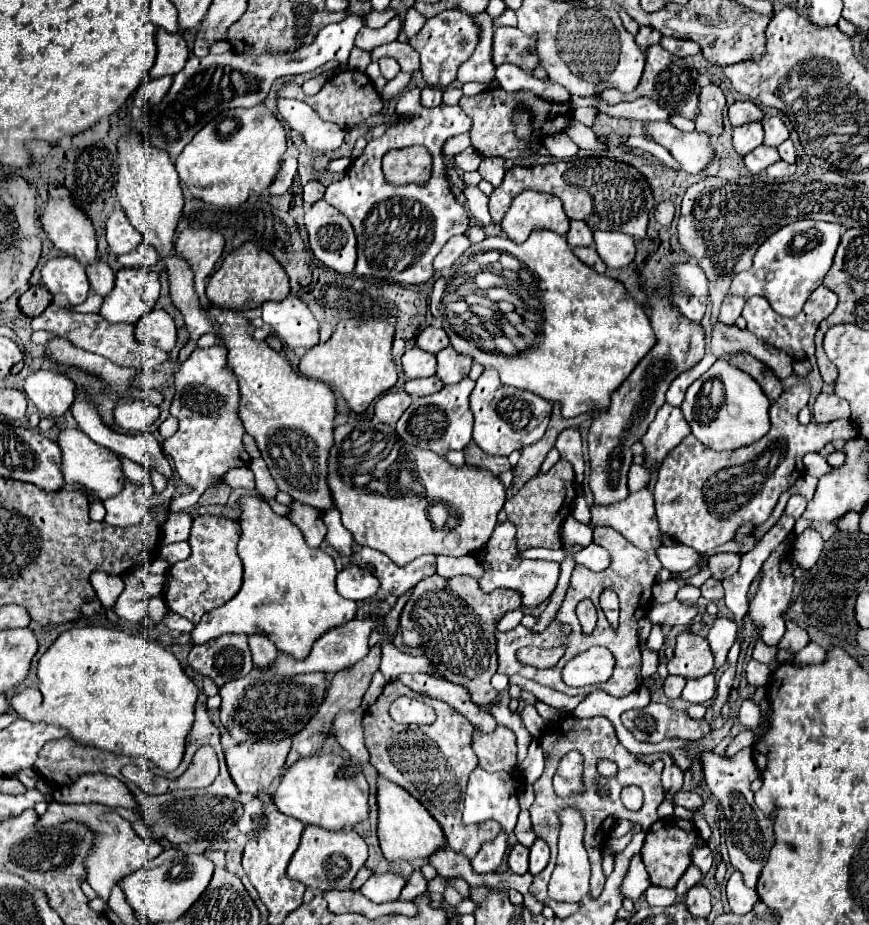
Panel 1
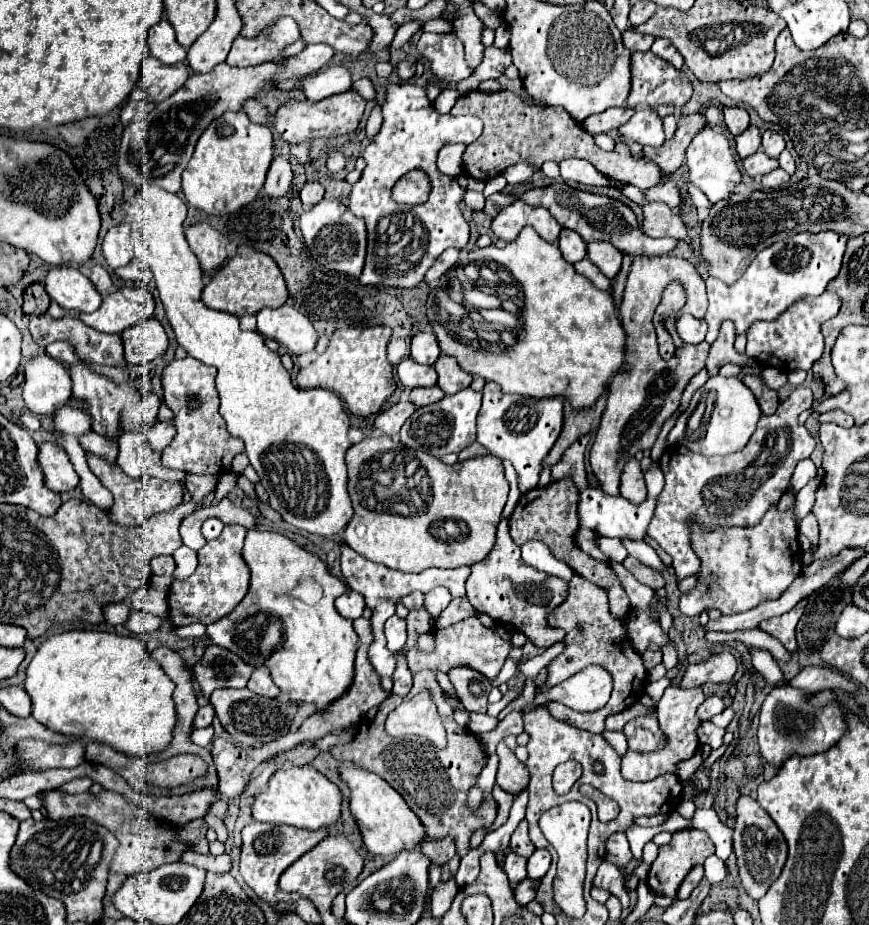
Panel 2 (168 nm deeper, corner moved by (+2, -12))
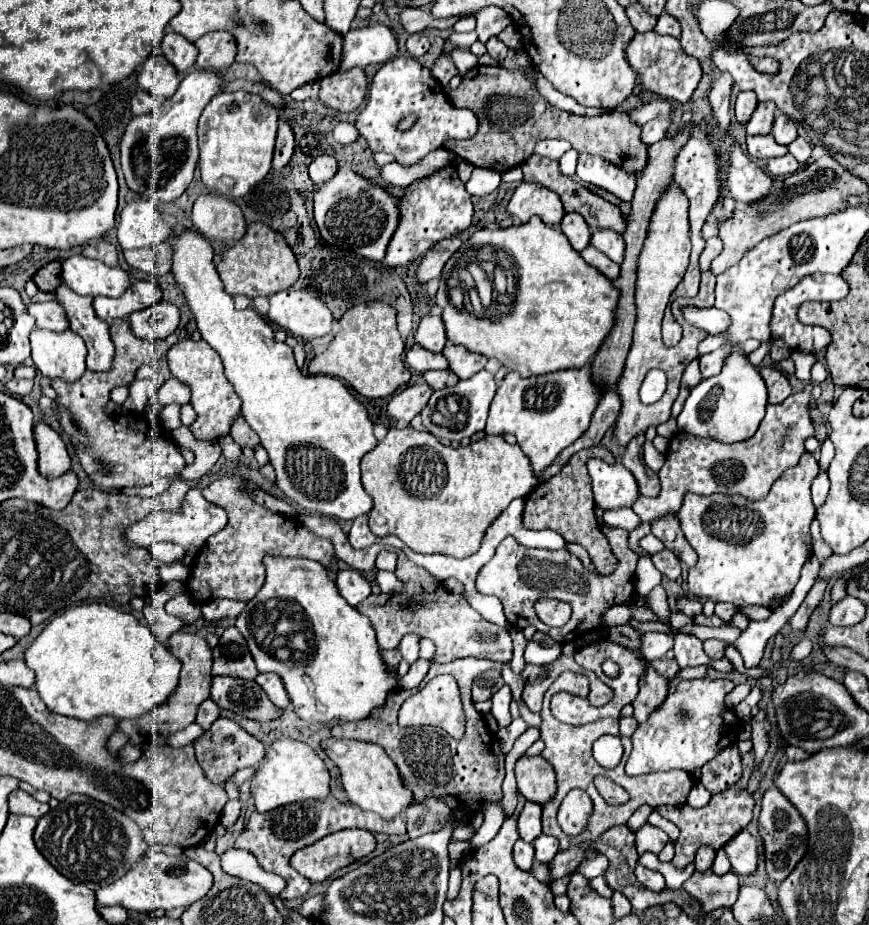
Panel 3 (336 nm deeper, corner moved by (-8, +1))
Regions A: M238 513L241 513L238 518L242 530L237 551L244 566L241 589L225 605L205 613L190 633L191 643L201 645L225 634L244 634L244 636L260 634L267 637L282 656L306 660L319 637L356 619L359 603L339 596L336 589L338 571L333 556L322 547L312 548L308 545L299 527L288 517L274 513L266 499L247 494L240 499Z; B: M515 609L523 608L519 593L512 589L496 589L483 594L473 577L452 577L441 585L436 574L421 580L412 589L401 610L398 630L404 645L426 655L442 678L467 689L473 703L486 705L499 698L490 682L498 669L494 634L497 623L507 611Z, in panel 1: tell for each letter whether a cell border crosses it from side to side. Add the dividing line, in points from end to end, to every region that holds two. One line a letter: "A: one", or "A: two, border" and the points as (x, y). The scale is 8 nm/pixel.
A: one
B: one

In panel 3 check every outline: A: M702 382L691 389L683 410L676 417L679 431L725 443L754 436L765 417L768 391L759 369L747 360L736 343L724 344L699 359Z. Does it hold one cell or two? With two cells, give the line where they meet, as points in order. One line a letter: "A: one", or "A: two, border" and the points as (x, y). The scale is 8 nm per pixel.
A: two, border (730, 346), (723, 359), (721, 369), (716, 374), (702, 380)

